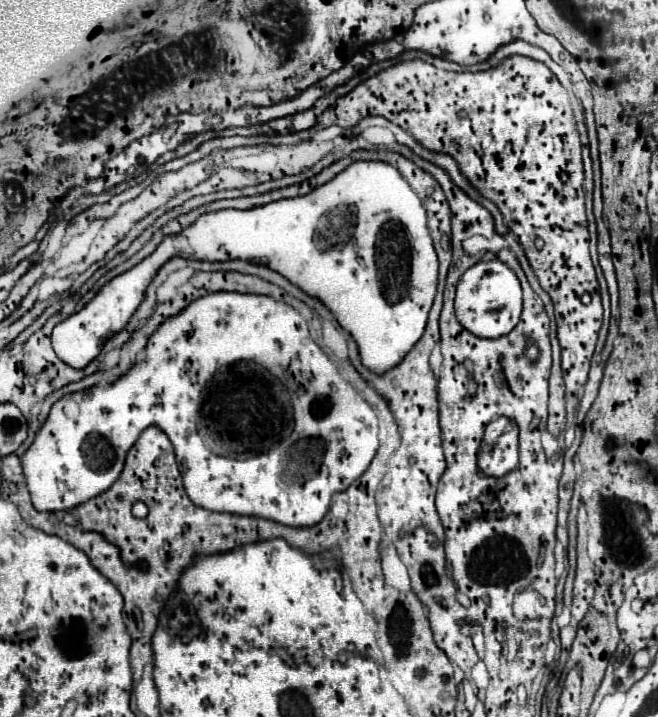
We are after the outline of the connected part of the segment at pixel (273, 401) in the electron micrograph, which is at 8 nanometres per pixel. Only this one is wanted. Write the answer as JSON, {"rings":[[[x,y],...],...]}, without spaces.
{"rings":[[[217,291],[217,293],[209,293],[205,297],[199,297],[197,301],[189,303],[177,315],[165,319],[165,323],[161,323],[161,327],[149,337],[147,347],[145,347],[145,359],[135,363],[117,381],[113,381],[111,385],[109,383],[107,385],[95,385],[91,389],[77,391],[77,393],[71,393],[71,395],[59,399],[51,407],[49,417],[43,423],[43,427],[37,431],[35,441],[25,451],[25,455],[21,459],[21,465],[23,465],[23,473],[25,473],[25,479],[27,479],[27,487],[29,487],[29,493],[31,493],[33,507],[37,511],[69,511],[69,509],[73,509],[73,507],[77,507],[77,505],[97,497],[99,493],[103,493],[105,489],[109,489],[115,483],[115,479],[121,475],[127,451],[135,445],[135,441],[141,435],[141,431],[145,431],[147,427],[153,425],[153,427],[159,427],[171,439],[171,443],[175,447],[175,457],[177,457],[177,465],[179,465],[179,471],[181,471],[181,477],[183,477],[185,491],[187,491],[189,499],[197,507],[205,507],[209,511],[235,513],[235,515],[261,515],[265,519],[273,519],[277,523],[285,523],[285,525],[291,525],[291,527],[311,527],[311,525],[319,523],[325,517],[325,513],[329,511],[331,495],[337,493],[337,491],[345,491],[371,465],[371,461],[373,461],[373,457],[375,457],[375,453],[379,449],[379,425],[377,423],[379,421],[377,421],[375,409],[353,389],[353,385],[349,381],[345,381],[339,375],[335,363],[311,339],[307,321],[301,317],[299,311],[295,311],[291,305],[275,301],[273,297],[267,297],[267,295]]]}

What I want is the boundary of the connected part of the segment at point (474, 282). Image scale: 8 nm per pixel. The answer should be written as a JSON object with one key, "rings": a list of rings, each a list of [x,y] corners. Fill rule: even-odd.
{"rings":[[[499,259],[475,263],[473,267],[469,267],[463,273],[463,277],[457,285],[455,313],[457,313],[459,323],[477,337],[495,339],[495,337],[507,335],[519,323],[519,315],[521,315],[521,285],[519,285],[519,279]]]}

